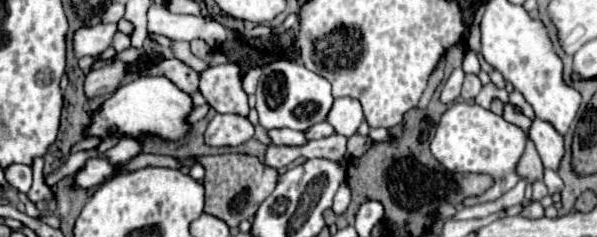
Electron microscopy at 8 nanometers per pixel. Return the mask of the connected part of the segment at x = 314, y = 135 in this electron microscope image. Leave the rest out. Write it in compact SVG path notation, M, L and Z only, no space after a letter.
M319 123L319 125L313 125L311 129L303 131L307 139L321 139L321 137L327 137L333 133L333 127L329 123Z

